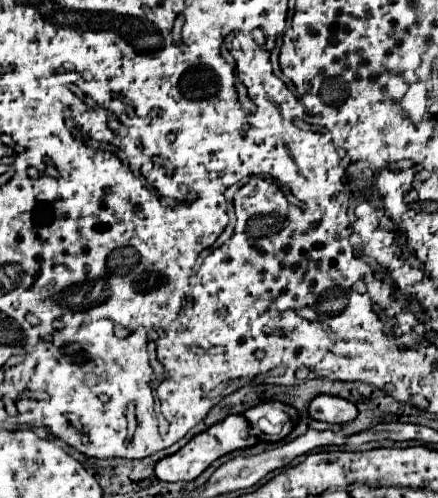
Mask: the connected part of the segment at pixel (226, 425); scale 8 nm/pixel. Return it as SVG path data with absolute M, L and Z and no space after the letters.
M230 415L228 419L212 425L210 429L206 429L204 433L194 435L178 453L164 457L162 461L156 463L156 477L160 481L194 481L204 469L208 469L216 459L238 451L238 449L246 449L246 447L254 447L256 443L260 443L260 439L256 435L252 435L252 429L246 421L244 415Z

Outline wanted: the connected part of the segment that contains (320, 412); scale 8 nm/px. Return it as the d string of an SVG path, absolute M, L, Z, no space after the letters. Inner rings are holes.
M318 395L310 403L310 417L326 423L350 423L358 417L358 407L342 397L332 395Z

